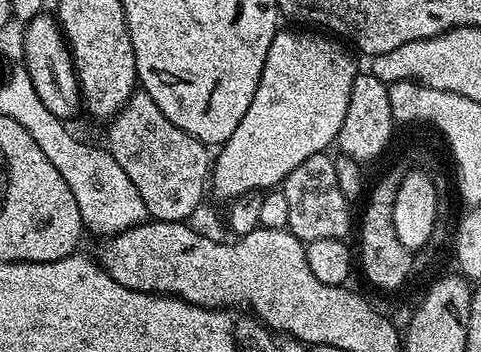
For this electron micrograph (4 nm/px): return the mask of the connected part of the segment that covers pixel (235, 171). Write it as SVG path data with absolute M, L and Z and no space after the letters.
M289 28L279 30L271 42L264 61L260 84L252 97L247 113L239 127L218 151L211 168L211 190L224 200L238 198L253 190L269 190L284 183L285 178L307 157L324 153L337 139L339 128L347 114L351 96L351 85L359 73L352 56L345 50L346 45L332 35Z

